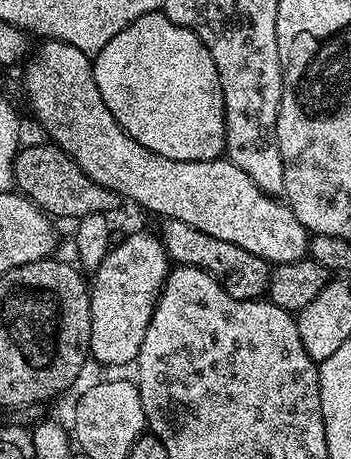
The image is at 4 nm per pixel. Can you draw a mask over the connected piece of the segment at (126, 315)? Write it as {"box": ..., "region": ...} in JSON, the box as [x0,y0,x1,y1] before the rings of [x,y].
{"box":[89,231,169,365],"region":[[[154,231],[151,232],[135,232],[120,244],[118,241],[90,277],[89,356],[94,363],[96,360],[99,364],[134,365],[138,361],[141,342],[145,342],[145,330],[153,318],[153,310],[169,271],[169,257],[163,249],[163,241]]]}

